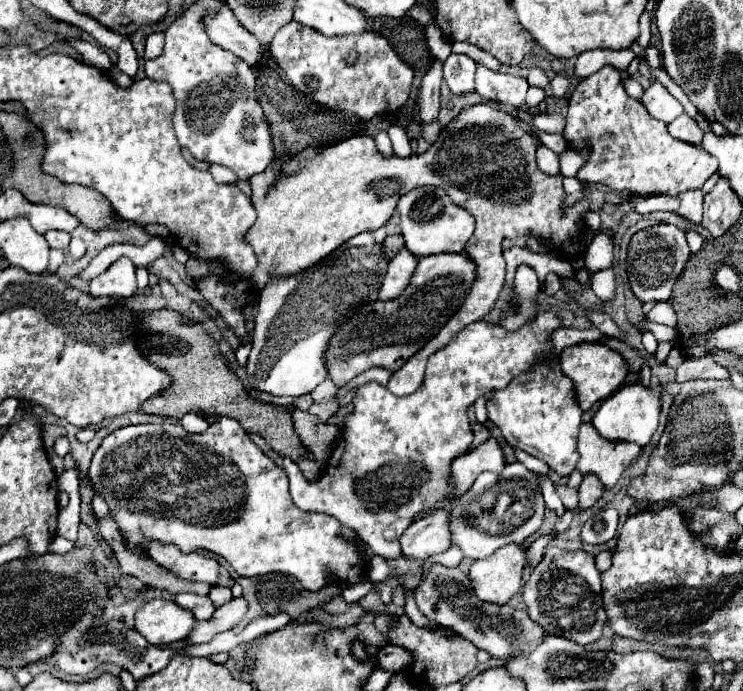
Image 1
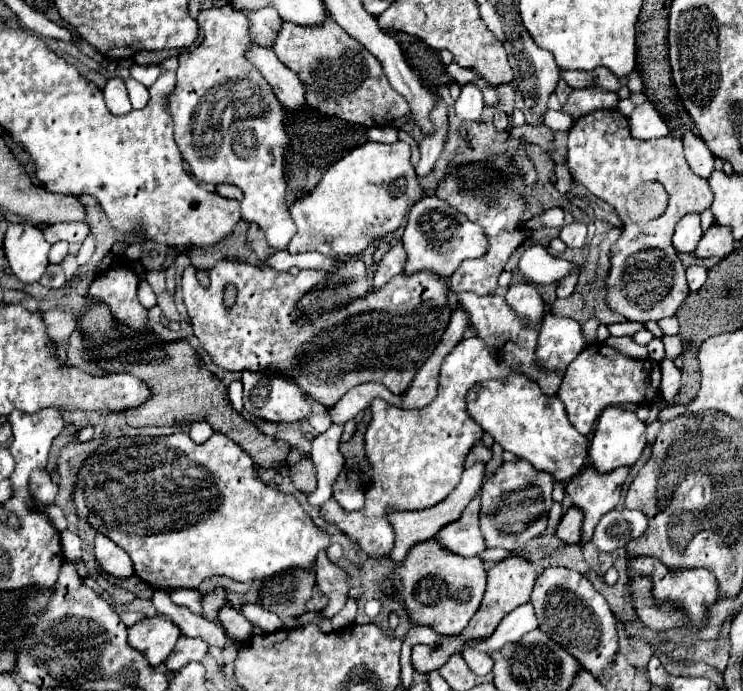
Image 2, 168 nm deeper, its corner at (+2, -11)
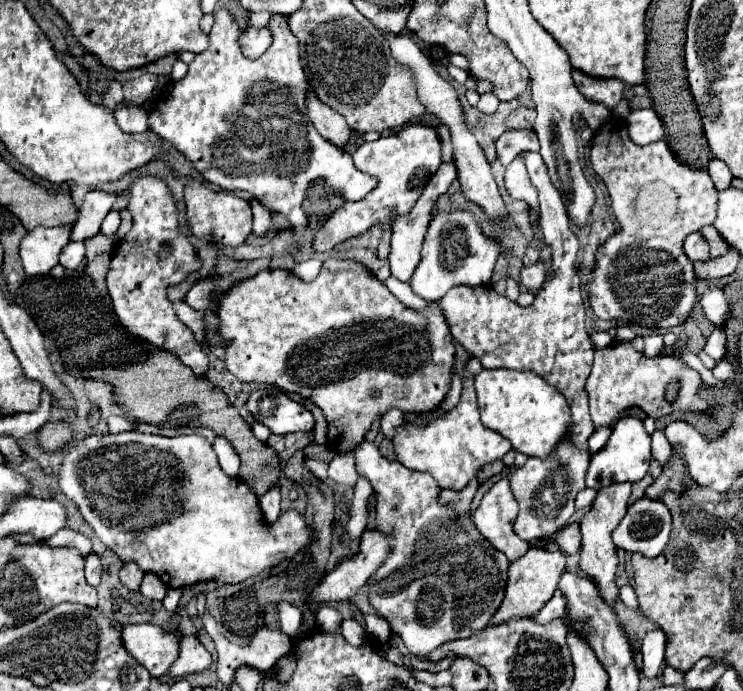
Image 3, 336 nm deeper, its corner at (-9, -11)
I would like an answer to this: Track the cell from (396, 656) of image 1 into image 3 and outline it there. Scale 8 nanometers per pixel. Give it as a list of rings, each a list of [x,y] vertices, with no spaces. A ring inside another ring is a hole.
[[[530,546],[530,550],[524,556],[510,562],[504,600],[502,600],[502,606],[498,608],[498,612],[492,616],[490,626],[504,624],[510,618],[528,618],[528,616],[536,614],[550,600],[550,596],[556,592],[556,584],[564,572],[564,568],[566,568],[566,554],[564,552],[560,552],[560,550],[548,552],[544,548]]]

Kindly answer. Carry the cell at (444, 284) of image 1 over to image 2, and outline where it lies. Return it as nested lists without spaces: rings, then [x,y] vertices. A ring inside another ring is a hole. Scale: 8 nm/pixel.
[[[223,260],[209,270],[209,288],[203,288],[197,282],[195,272],[197,270],[193,266],[183,272],[183,300],[191,316],[193,334],[207,350],[211,360],[219,368],[231,372],[271,370],[281,376],[289,376],[301,388],[301,392],[305,392],[305,396],[313,398],[315,402],[319,400],[319,404],[325,408],[333,408],[353,386],[365,382],[379,382],[393,394],[403,396],[421,364],[425,364],[425,360],[433,354],[451,318],[447,306],[447,282],[439,276],[433,276],[433,272],[417,272],[413,276],[399,274],[383,288],[369,290],[367,298],[351,300],[343,308],[331,310],[317,318],[305,318],[297,304],[305,294],[313,292],[313,288],[329,280],[325,270],[301,270],[299,276],[291,276],[289,272],[275,272],[271,268],[259,270],[249,264]],[[227,284],[237,288],[237,296],[231,306],[223,304],[223,290]]]

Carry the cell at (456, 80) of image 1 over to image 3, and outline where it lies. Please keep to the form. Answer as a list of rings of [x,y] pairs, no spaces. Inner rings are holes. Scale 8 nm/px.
[[[482,94],[480,102],[478,102],[478,110],[484,114],[494,114],[498,104],[500,104],[500,100],[494,94]]]

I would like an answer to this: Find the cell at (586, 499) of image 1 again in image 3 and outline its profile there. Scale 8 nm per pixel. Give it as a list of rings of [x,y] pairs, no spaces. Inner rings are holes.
[[[576,522],[564,526],[556,536],[556,544],[562,548],[562,552],[576,554],[580,550],[580,526]]]

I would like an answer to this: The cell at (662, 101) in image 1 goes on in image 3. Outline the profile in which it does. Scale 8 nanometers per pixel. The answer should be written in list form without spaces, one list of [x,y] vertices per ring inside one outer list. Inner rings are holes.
[[[652,108],[632,110],[626,120],[628,120],[628,132],[632,142],[640,146],[646,146],[664,138],[664,124]]]

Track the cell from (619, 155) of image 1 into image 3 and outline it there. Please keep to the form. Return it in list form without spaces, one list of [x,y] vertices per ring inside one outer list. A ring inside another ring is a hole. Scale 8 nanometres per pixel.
[[[619,121],[606,122],[600,130],[600,134],[606,134],[606,138],[600,138],[596,136],[592,140],[592,150],[590,150],[590,162],[592,162],[592,168],[594,172],[602,178],[602,182],[606,184],[608,188],[608,194],[610,194],[610,200],[612,200],[612,210],[620,222],[620,232],[616,232],[614,236],[610,236],[602,248],[598,250],[598,256],[596,256],[596,270],[594,274],[588,278],[588,300],[590,300],[590,306],[594,310],[594,314],[602,320],[624,320],[624,322],[634,322],[634,324],[640,324],[640,326],[646,326],[646,328],[674,328],[674,326],[680,326],[692,312],[692,306],[696,302],[696,276],[694,276],[694,268],[692,268],[692,262],[688,260],[688,256],[684,254],[684,248],[682,248],[682,242],[684,238],[694,232],[694,230],[700,230],[708,224],[712,224],[716,220],[716,202],[718,202],[718,190],[716,186],[712,184],[708,172],[704,168],[692,168],[688,164],[682,164],[674,152],[668,148],[668,144],[664,140],[660,142],[654,142],[654,144],[648,144],[648,146],[638,146],[630,140],[626,128],[620,126]]]

